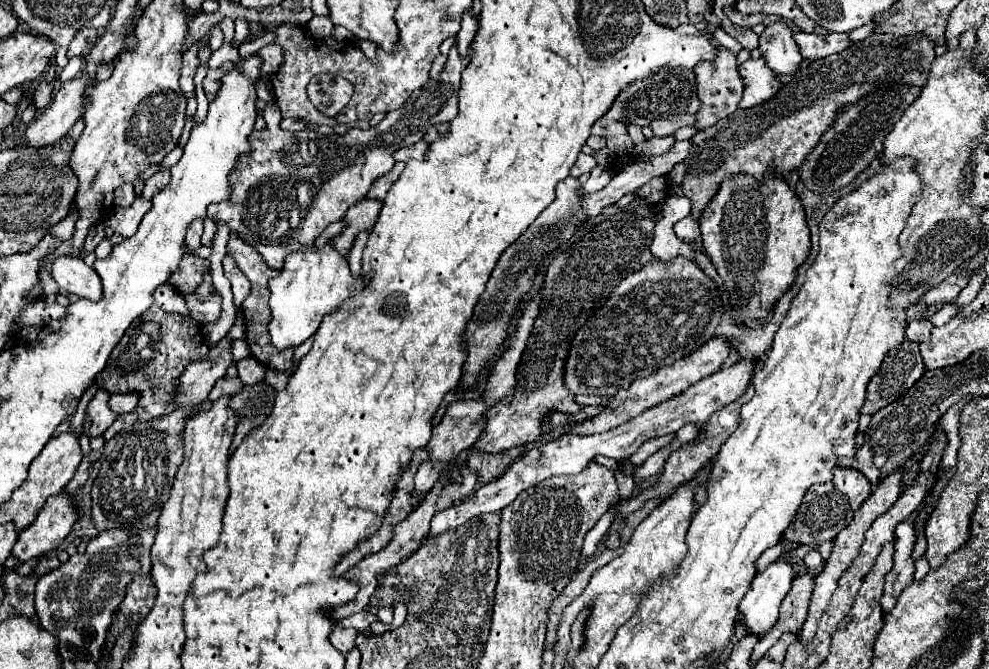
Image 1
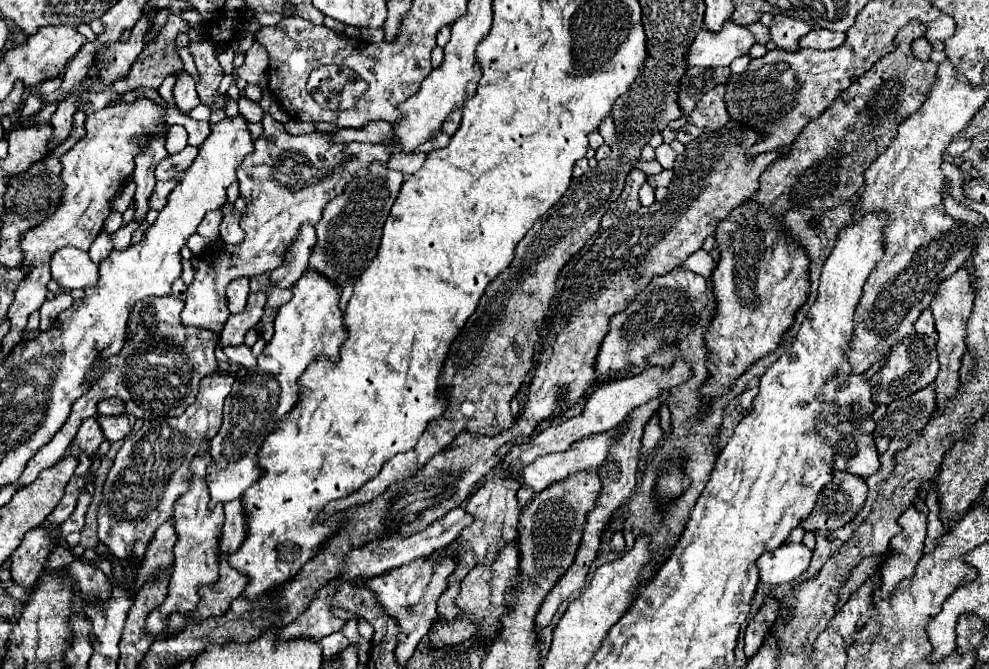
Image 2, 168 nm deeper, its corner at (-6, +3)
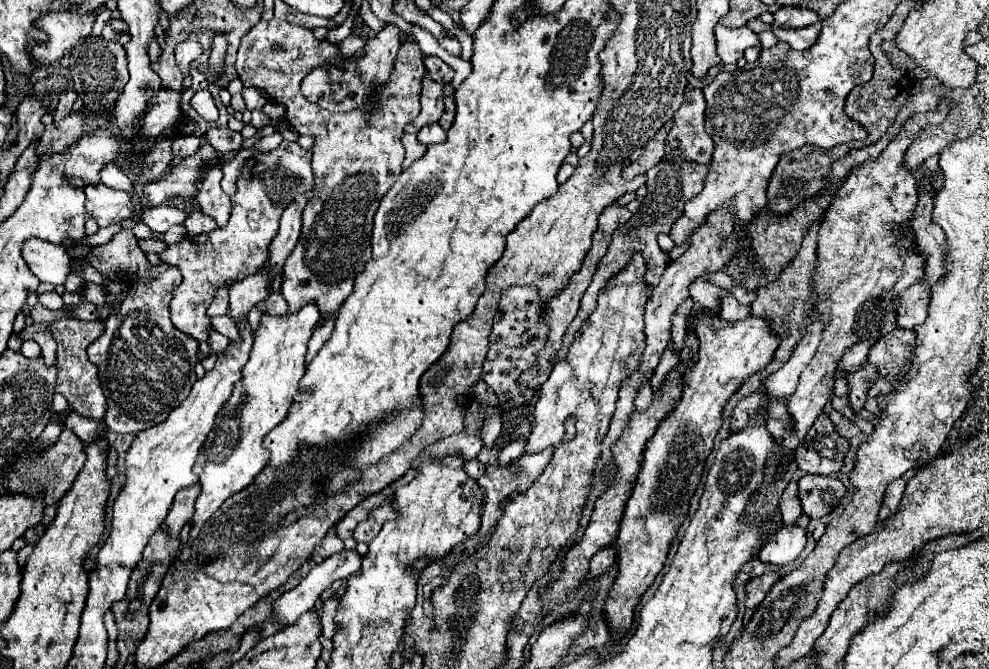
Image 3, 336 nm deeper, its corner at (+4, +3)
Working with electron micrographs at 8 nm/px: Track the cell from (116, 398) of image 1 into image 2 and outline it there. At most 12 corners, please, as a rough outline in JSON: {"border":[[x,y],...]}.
{"border":[[118,398],[98,402],[98,414],[116,416],[124,412],[124,402]]}

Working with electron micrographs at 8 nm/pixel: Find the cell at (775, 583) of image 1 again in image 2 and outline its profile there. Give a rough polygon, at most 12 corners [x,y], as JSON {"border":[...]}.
{"border":[[786,542],[758,560],[770,586],[798,580],[812,550]]}

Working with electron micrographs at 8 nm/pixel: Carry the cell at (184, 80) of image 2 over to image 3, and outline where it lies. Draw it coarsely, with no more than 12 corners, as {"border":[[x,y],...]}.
{"border":[[160,88],[142,118],[142,132],[158,138],[182,118],[180,92]]}

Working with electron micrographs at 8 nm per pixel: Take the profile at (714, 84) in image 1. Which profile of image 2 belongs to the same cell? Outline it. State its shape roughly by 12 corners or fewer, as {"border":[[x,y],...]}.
{"border":[[724,86],[704,95],[678,140],[694,140],[728,122]]}

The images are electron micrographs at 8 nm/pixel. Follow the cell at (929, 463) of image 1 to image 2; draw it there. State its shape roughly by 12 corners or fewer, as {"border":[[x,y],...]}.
{"border":[[960,266],[936,290],[940,374],[936,394],[956,388],[972,284]]}

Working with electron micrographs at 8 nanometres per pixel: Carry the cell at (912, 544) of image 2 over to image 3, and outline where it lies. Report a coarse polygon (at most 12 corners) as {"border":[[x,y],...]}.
{"border":[[894,480],[886,490],[880,520],[898,512],[906,482]]}

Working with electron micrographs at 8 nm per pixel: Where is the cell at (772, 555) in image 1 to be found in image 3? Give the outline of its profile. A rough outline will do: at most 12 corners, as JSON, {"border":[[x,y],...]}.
{"border":[[797,481],[784,491],[779,510],[784,525],[796,524],[802,514]]}

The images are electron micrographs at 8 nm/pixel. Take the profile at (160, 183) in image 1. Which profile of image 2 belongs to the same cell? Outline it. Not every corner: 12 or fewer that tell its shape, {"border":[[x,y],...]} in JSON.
{"border":[[198,146],[166,156],[156,180],[180,178],[198,156]]}

